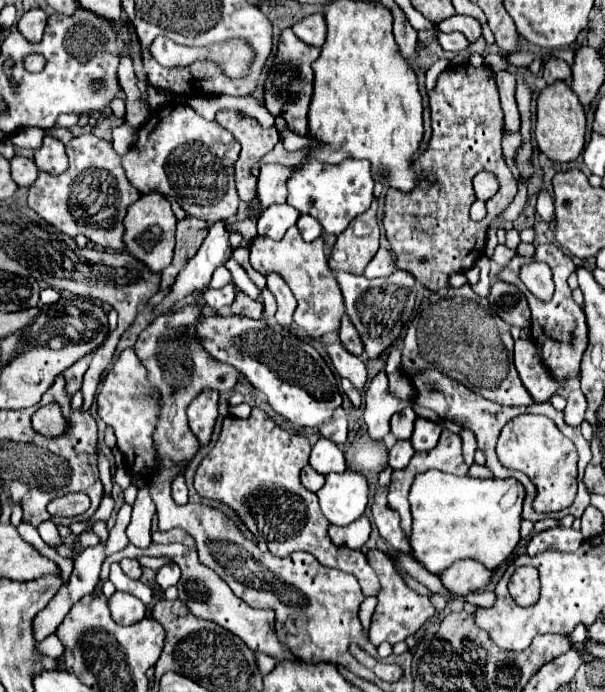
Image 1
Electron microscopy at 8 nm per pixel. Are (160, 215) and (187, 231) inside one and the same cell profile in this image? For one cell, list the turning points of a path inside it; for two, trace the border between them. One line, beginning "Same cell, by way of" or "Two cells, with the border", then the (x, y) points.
Two cells, with the border (161, 273), (161, 271), (164, 270), (164, 268), (167, 268), (172, 263), (173, 253), (175, 250), (175, 235), (177, 230), (176, 226), (179, 221)

